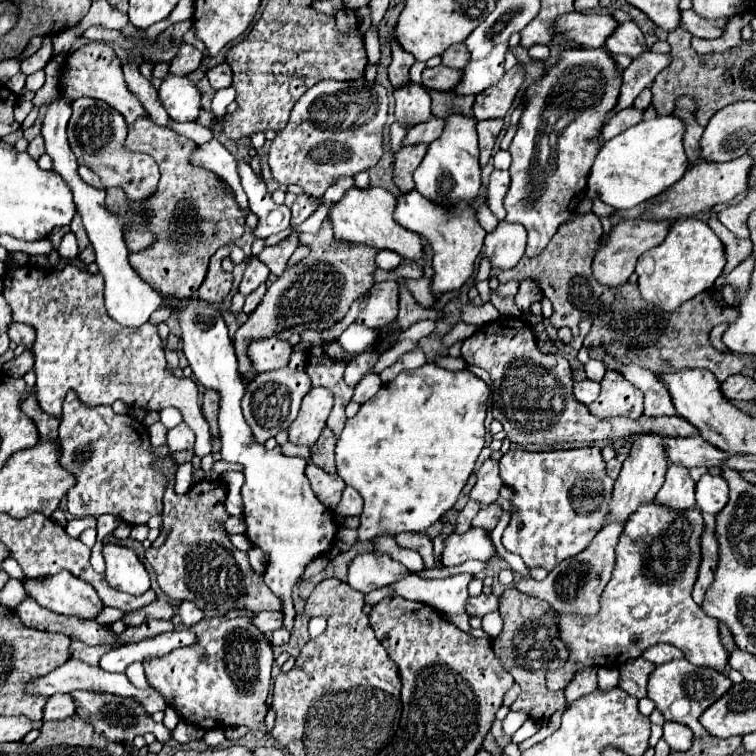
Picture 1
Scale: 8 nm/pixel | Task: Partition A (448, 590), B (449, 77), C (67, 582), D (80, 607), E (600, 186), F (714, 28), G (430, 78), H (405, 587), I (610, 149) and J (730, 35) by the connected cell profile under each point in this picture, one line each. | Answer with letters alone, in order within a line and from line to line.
A H
B G
C D
E I
F
J

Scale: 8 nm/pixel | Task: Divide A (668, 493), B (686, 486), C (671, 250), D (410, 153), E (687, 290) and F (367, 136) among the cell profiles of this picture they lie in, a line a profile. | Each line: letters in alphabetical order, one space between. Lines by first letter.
A B
C E
D
F

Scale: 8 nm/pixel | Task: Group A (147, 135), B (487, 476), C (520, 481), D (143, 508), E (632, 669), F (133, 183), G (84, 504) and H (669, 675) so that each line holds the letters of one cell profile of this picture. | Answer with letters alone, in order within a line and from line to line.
A
B
C
D G
E
F
H

